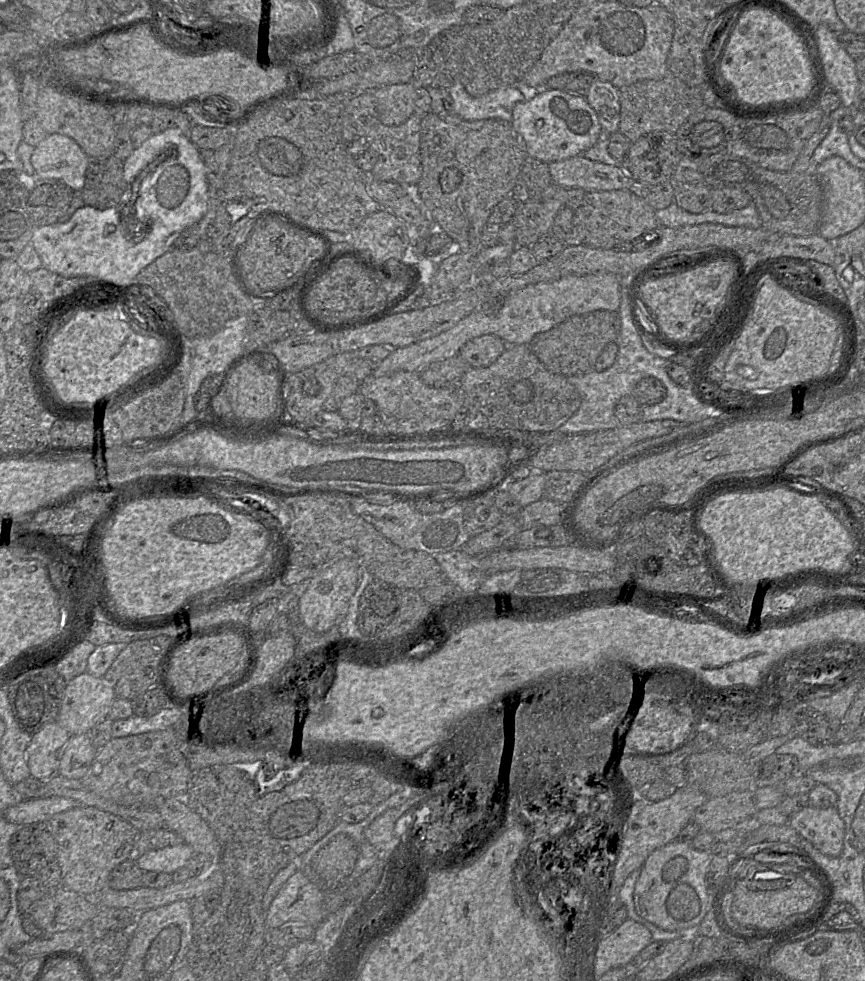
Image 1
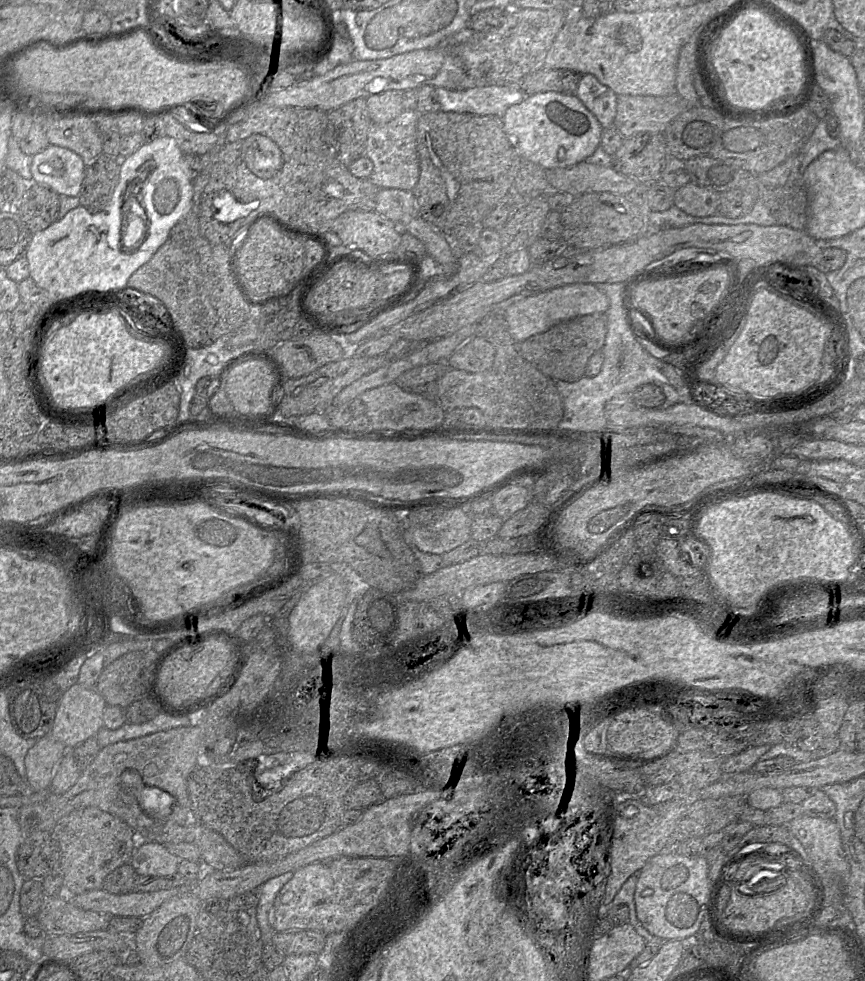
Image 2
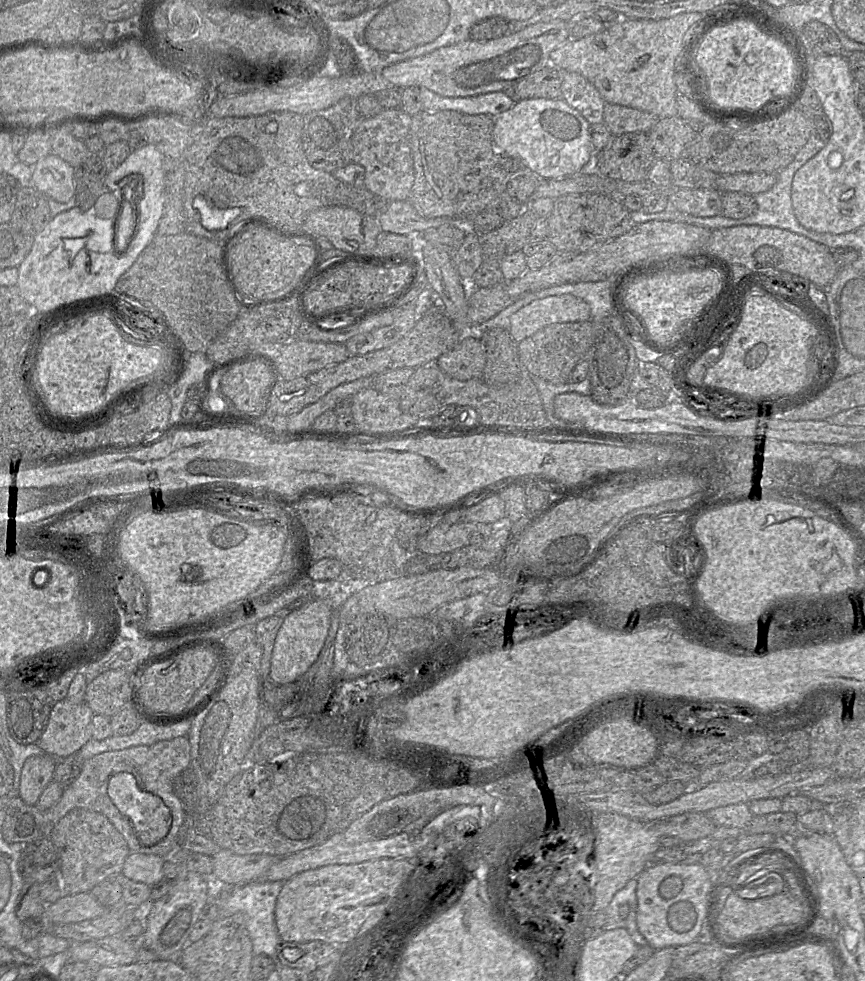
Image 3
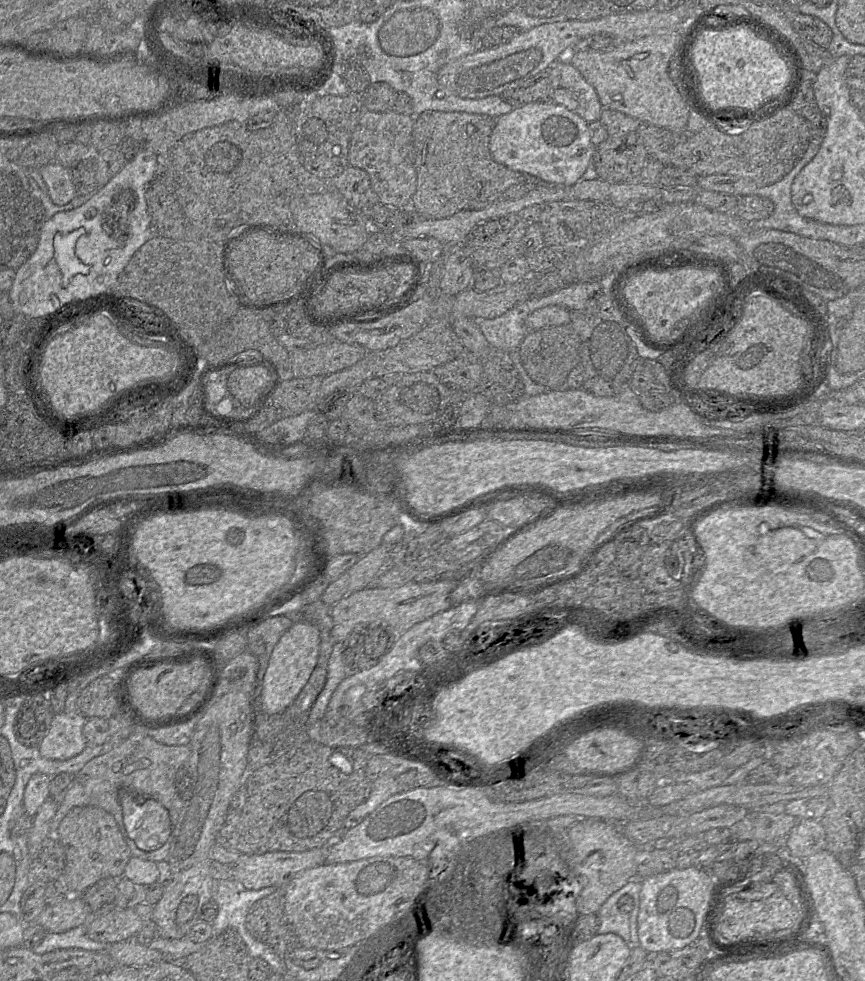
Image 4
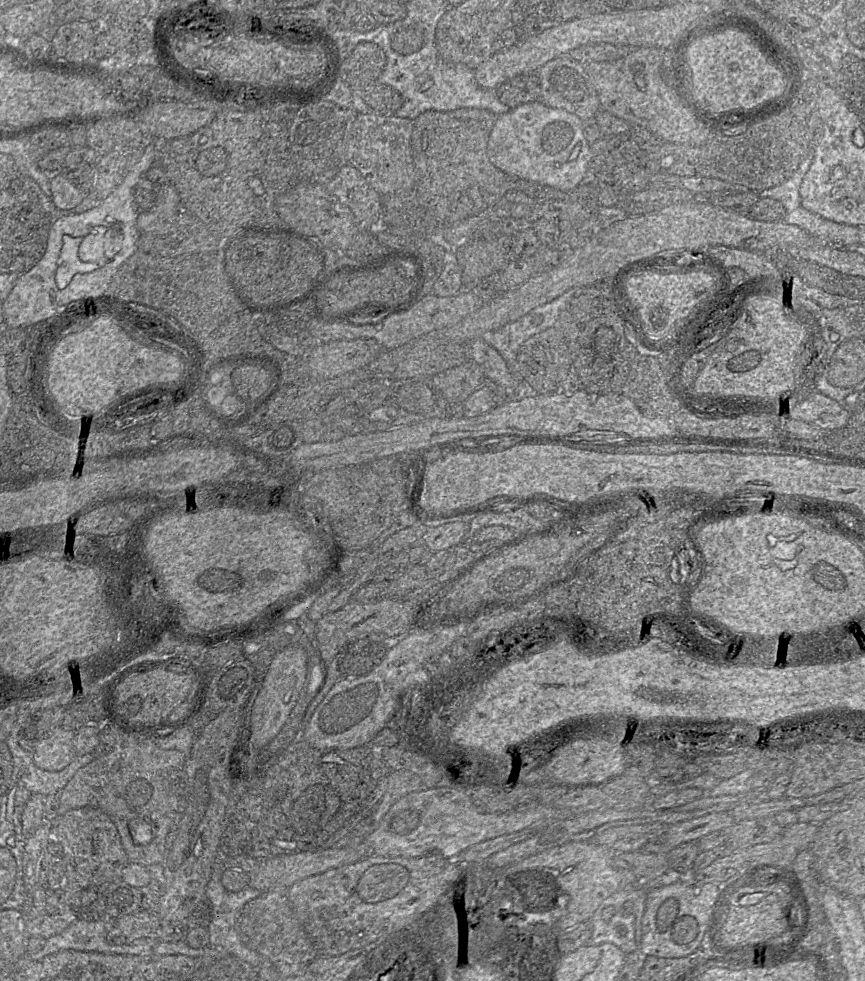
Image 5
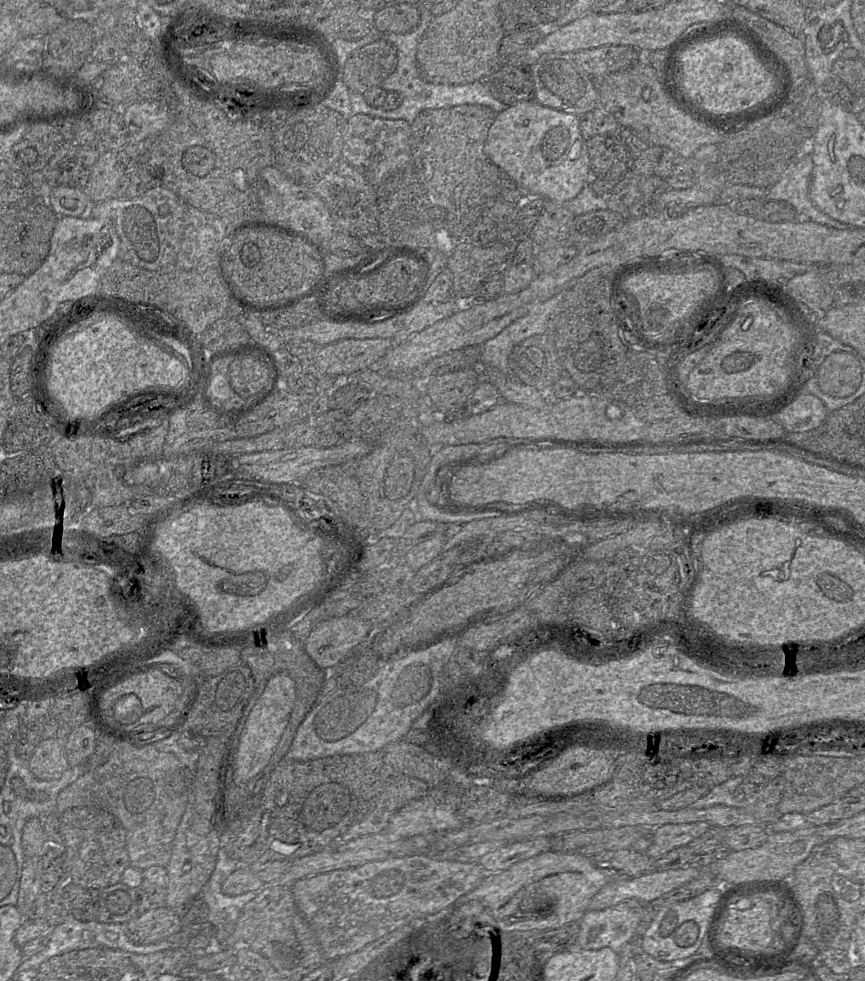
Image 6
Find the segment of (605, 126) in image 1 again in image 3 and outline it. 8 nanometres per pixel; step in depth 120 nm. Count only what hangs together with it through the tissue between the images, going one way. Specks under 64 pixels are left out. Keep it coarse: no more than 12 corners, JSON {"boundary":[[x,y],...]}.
{"boundary":[[563,72],[561,98],[592,124],[605,101],[576,72]]}

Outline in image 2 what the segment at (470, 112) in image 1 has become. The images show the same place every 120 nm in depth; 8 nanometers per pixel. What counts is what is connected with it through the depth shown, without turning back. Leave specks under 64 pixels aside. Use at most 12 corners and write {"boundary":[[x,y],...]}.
{"boundary":[[517,85],[436,89],[440,110],[503,117]]}

